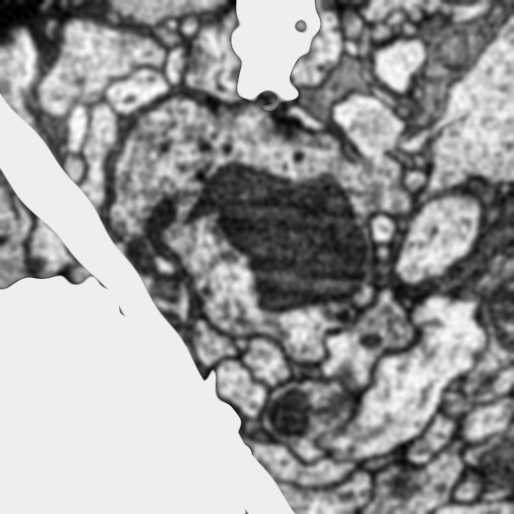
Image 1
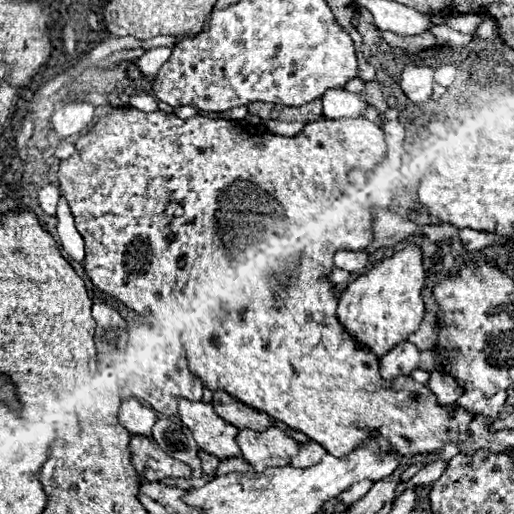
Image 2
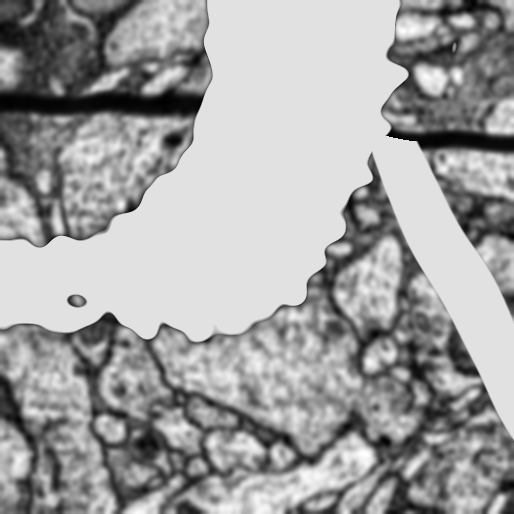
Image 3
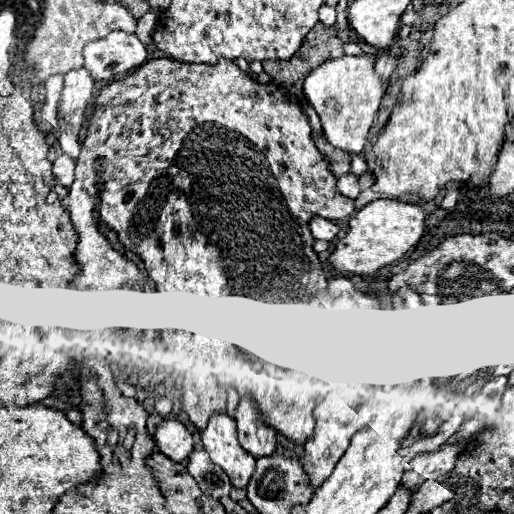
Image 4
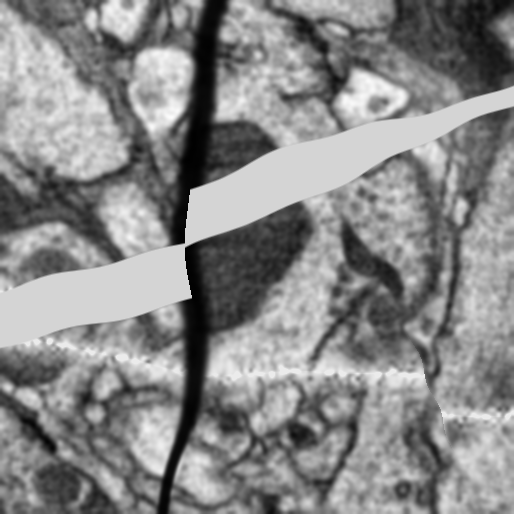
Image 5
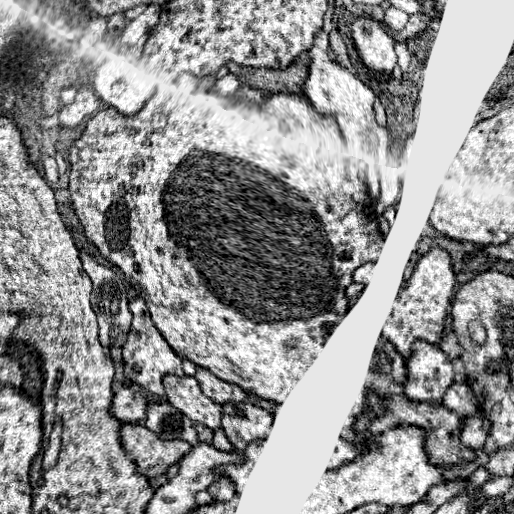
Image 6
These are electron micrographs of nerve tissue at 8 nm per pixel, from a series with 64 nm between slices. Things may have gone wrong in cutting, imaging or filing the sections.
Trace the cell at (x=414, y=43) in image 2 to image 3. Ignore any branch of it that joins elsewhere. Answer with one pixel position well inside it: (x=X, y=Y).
(x=431, y=45)

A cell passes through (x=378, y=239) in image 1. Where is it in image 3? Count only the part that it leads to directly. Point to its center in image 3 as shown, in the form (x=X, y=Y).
(x=338, y=250)

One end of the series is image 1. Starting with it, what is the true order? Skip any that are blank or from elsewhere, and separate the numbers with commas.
1, 4, 5, 6, 3, 2

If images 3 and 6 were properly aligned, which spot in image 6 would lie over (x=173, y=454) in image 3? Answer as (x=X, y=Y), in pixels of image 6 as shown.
(x=196, y=430)

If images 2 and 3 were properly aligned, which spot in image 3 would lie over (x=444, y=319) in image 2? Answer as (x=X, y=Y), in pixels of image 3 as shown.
(x=420, y=321)

